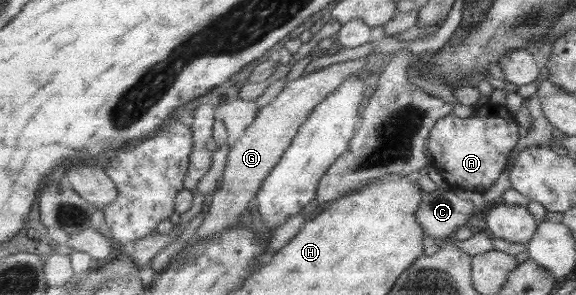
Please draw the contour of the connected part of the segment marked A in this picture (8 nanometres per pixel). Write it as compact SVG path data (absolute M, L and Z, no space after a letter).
M451 113L438 119L427 139L427 151L431 166L453 188L475 192L491 191L494 183L504 171L509 152L515 149L521 128L514 117L504 119L498 115L490 117L456 117Z

